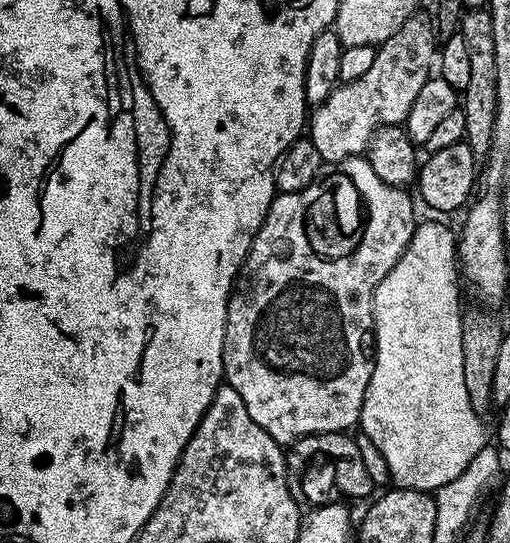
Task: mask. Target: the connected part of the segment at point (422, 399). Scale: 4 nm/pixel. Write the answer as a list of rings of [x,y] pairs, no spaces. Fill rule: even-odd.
[[[428,221],[425,225],[424,222],[417,224],[406,251],[402,251],[398,263],[394,263],[394,267],[390,267],[390,275],[386,275],[386,279],[382,279],[382,283],[378,283],[378,287],[374,291],[372,323],[374,326],[376,366],[374,367],[374,375],[370,375],[370,383],[366,387],[366,399],[362,403],[358,429],[359,432],[370,437],[371,442],[374,443],[375,447],[378,447],[378,451],[386,459],[386,465],[391,473],[391,484],[397,489],[435,491],[442,488],[446,483],[450,483],[450,479],[458,479],[458,475],[462,475],[462,471],[466,471],[470,459],[474,459],[474,455],[478,455],[478,451],[482,451],[482,447],[486,444],[484,425],[480,422],[483,421],[481,414],[475,413],[470,407],[470,395],[466,395],[466,382],[462,375],[463,323],[461,321],[460,293],[462,297],[462,289],[458,284],[458,237],[455,232],[451,233],[440,221]]]

